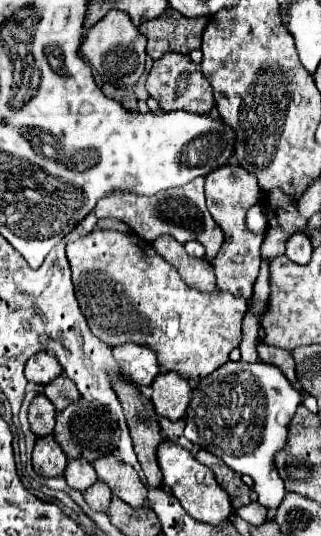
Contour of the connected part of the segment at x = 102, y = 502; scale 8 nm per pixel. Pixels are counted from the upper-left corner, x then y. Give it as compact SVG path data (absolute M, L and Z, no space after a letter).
M95 482L91 488L83 492L83 496L85 496L85 502L97 512L107 512L111 504L111 490L105 486L105 482Z

